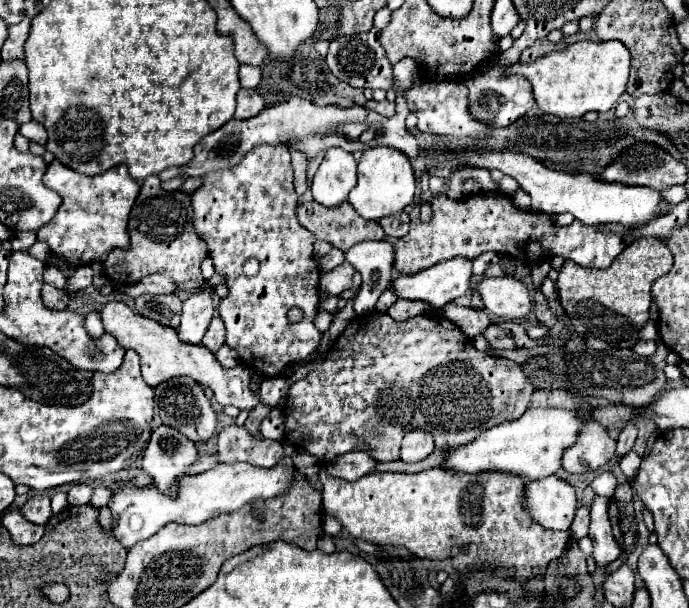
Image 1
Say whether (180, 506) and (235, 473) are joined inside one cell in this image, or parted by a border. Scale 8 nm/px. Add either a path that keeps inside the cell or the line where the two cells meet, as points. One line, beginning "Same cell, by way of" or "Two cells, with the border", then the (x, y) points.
Same cell, by way of (208, 493)

